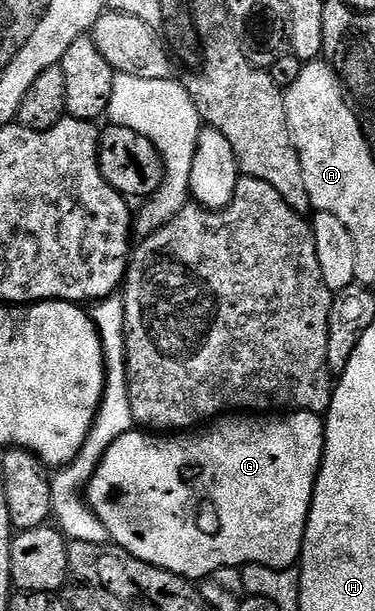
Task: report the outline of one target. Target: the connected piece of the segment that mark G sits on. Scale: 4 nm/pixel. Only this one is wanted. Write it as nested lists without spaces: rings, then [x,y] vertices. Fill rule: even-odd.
[[[294,410],[292,412],[233,412],[222,416],[212,424],[196,432],[177,432],[172,436],[154,436],[149,432],[130,432],[119,436],[115,444],[105,453],[97,474],[87,487],[87,501],[93,511],[103,520],[112,545],[121,546],[147,564],[159,567],[183,578],[198,580],[216,575],[225,567],[244,568],[261,565],[268,569],[285,570],[292,567],[301,557],[301,545],[305,539],[305,529],[309,519],[309,509],[313,503],[313,485],[321,471],[321,460],[325,457],[325,419],[320,414]]]

